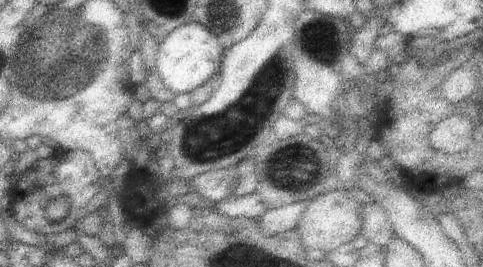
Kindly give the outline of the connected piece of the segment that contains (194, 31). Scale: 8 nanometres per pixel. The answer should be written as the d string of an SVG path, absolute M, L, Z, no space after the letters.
M191 19L173 29L157 47L150 47L148 62L149 69L176 95L190 93L203 85L214 73L219 72L223 55L224 51L215 35L207 27Z

